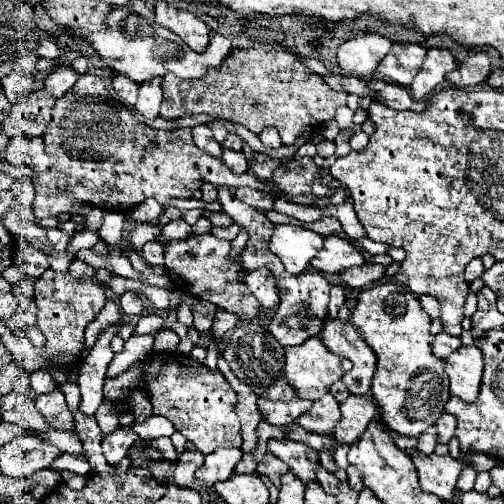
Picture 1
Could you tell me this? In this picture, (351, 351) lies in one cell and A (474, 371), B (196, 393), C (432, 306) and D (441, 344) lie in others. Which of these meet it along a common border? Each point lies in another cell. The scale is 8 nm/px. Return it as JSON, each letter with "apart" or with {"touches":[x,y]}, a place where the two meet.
{"A":"apart","B":"apart","C":"apart","D":"apart"}

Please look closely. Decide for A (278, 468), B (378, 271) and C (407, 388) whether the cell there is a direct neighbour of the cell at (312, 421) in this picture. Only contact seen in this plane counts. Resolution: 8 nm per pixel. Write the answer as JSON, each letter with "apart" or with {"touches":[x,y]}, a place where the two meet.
{"A":"apart","B":"apart","C":"apart"}

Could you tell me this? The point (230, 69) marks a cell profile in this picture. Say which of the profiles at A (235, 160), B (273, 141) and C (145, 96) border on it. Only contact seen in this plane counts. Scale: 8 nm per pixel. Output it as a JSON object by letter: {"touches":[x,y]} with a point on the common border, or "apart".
{"A":"apart","B":{"touches":[276,129]},"C":{"touches":[162,95]}}

